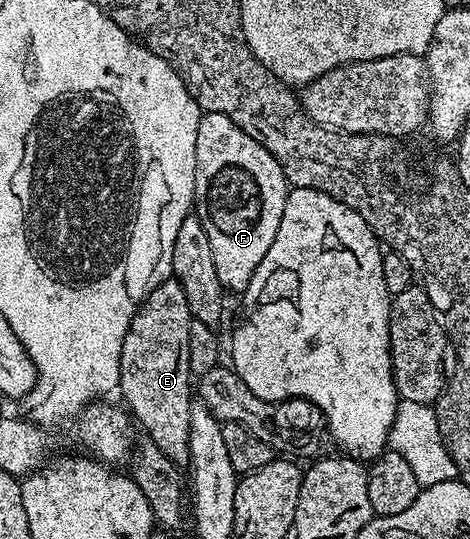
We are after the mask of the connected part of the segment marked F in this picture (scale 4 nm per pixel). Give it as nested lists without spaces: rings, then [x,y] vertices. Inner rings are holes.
[[[205,112],[198,126],[196,147],[196,198],[194,214],[210,238],[210,250],[214,250],[214,271],[225,293],[242,294],[248,288],[258,262],[266,258],[274,234],[278,234],[278,222],[282,222],[282,210],[290,191],[288,179],[282,174],[282,166],[250,134],[246,134],[226,114]]]

